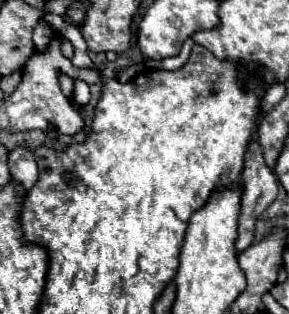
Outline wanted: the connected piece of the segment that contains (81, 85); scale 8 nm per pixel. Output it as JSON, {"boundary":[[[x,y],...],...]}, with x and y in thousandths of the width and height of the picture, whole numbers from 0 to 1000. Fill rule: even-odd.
{"boundary":[[[260,258],[260,290],[253,290],[253,309],[266,328],[294,334],[308,322],[308,271],[294,258]]]}

